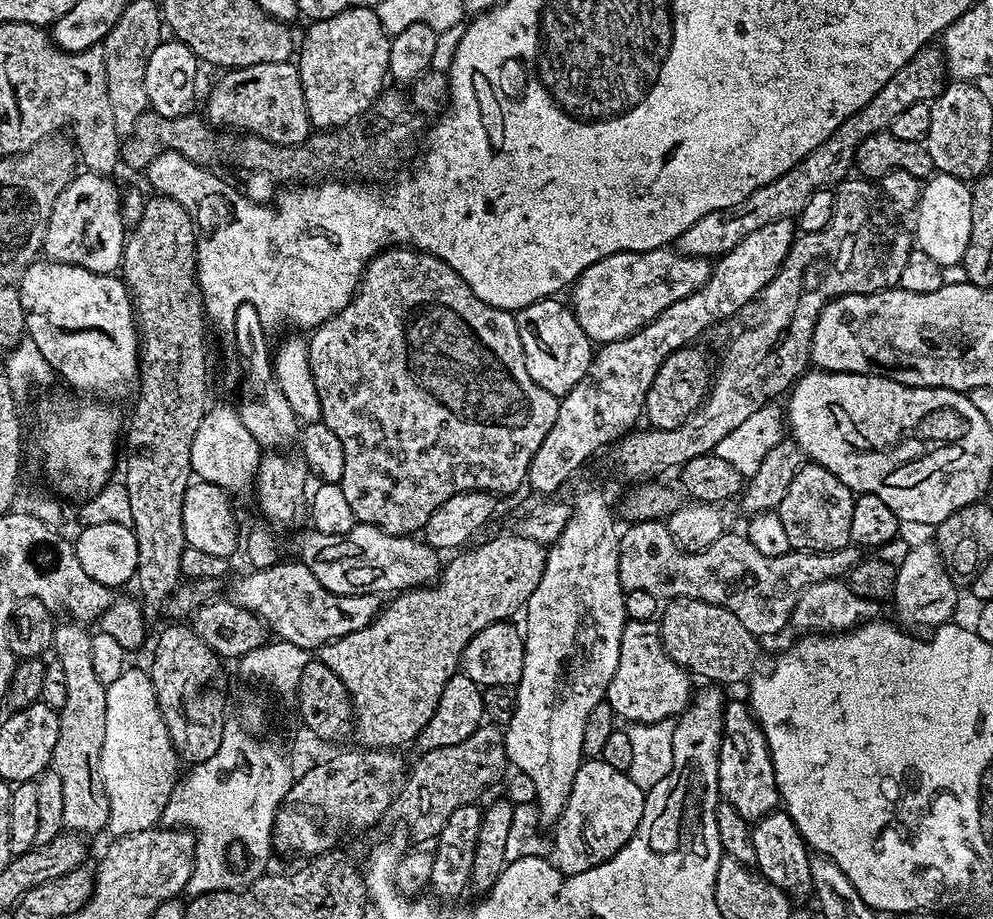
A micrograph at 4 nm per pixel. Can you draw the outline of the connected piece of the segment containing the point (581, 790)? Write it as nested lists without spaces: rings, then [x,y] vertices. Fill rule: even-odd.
[[[588,758],[581,763],[570,790],[570,798],[554,825],[556,837],[552,840],[552,856],[557,868],[566,876],[582,874],[591,868],[605,864],[638,830],[638,822],[644,817],[644,797],[646,792],[631,781],[627,772],[614,770],[614,766],[604,758]]]

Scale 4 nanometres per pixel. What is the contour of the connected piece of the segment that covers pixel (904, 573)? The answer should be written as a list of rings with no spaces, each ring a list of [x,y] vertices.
[[[935,543],[914,545],[905,554],[904,561],[899,561],[896,569],[896,586],[890,601],[891,607],[896,607],[895,619],[908,630],[935,630],[941,624],[949,623],[956,612],[955,582],[953,573],[944,563],[944,557]]]

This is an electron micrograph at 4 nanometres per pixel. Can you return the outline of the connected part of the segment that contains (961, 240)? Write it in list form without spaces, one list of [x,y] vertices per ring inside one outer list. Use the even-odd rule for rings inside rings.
[[[943,174],[933,175],[921,187],[920,201],[916,203],[914,215],[916,215],[915,247],[922,249],[926,254],[930,254],[930,258],[934,258],[934,262],[938,262],[941,268],[954,266],[963,261],[966,254],[966,242],[970,242],[970,226],[972,225],[972,189],[965,181]]]

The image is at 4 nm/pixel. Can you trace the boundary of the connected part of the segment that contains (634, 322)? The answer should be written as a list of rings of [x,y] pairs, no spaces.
[[[665,246],[655,248],[649,252],[619,252],[610,254],[594,266],[590,266],[577,278],[576,283],[571,285],[572,300],[570,307],[572,313],[578,318],[578,326],[597,345],[609,344],[618,338],[626,338],[630,334],[637,332],[642,326],[646,326],[666,306],[674,306],[674,302],[679,302],[681,298],[686,298],[686,294],[694,294],[710,278],[713,265],[707,260],[697,256],[683,256],[677,252],[675,247]]]

